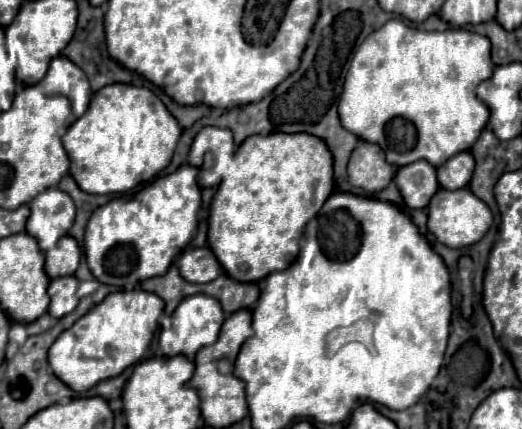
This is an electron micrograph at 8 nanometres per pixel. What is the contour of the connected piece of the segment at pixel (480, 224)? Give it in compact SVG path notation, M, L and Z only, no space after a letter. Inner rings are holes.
M467 187L457 189L457 191L439 189L437 195L429 203L427 229L437 237L439 243L453 249L461 249L461 247L477 243L489 231L491 223L493 223L493 215L489 207L479 197L475 197Z

